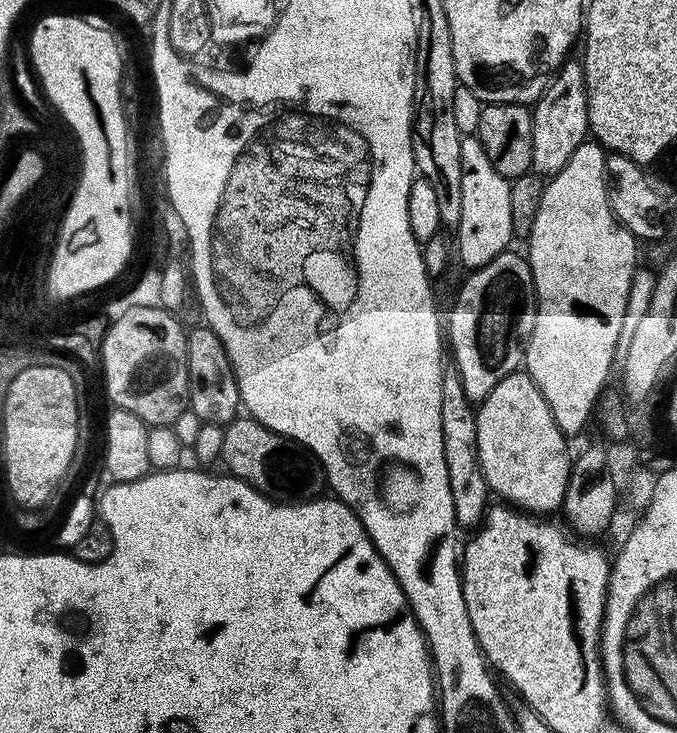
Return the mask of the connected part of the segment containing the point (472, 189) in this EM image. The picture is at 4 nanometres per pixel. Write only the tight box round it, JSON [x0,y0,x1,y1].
[454,136,514,270]

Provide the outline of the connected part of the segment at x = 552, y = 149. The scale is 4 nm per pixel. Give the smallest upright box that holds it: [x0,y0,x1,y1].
[531,59,589,174]

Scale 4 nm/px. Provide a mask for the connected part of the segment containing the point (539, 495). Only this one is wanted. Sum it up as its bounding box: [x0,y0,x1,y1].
[475,371,572,514]

